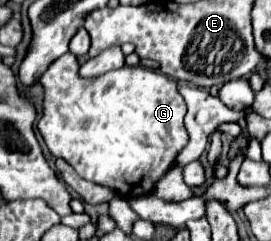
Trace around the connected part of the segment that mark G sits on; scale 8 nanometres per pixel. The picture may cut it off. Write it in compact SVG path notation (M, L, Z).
M72 53L56 59L48 71L40 77L44 87L42 117L38 131L54 157L62 157L76 173L92 183L110 187L124 199L134 199L152 193L156 183L172 169L176 155L188 143L188 131L184 127L184 99L178 95L176 81L146 67L116 69L93 78L78 75L78 61Z

